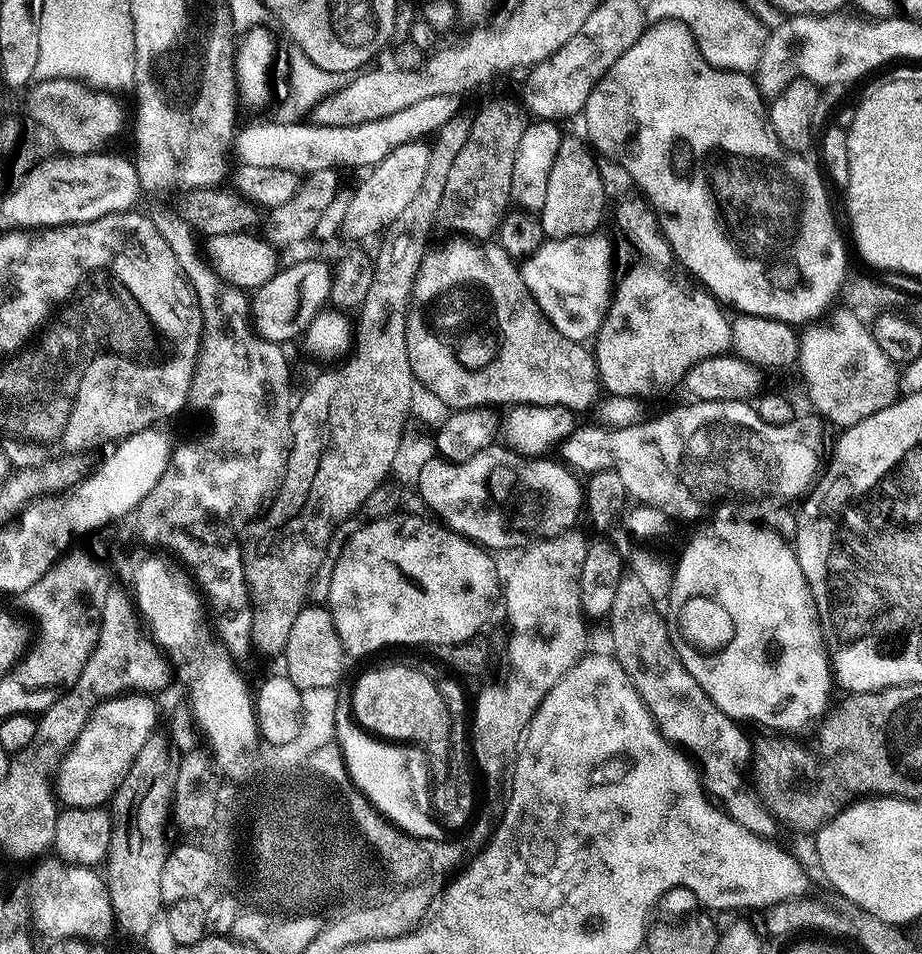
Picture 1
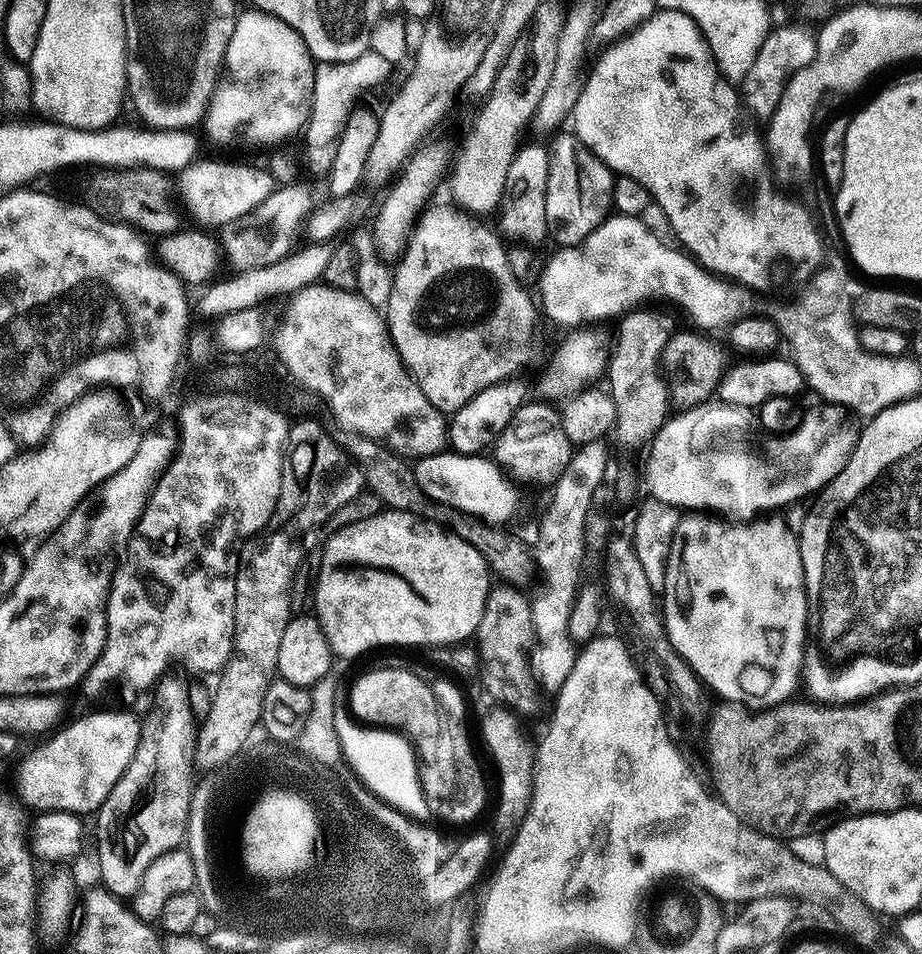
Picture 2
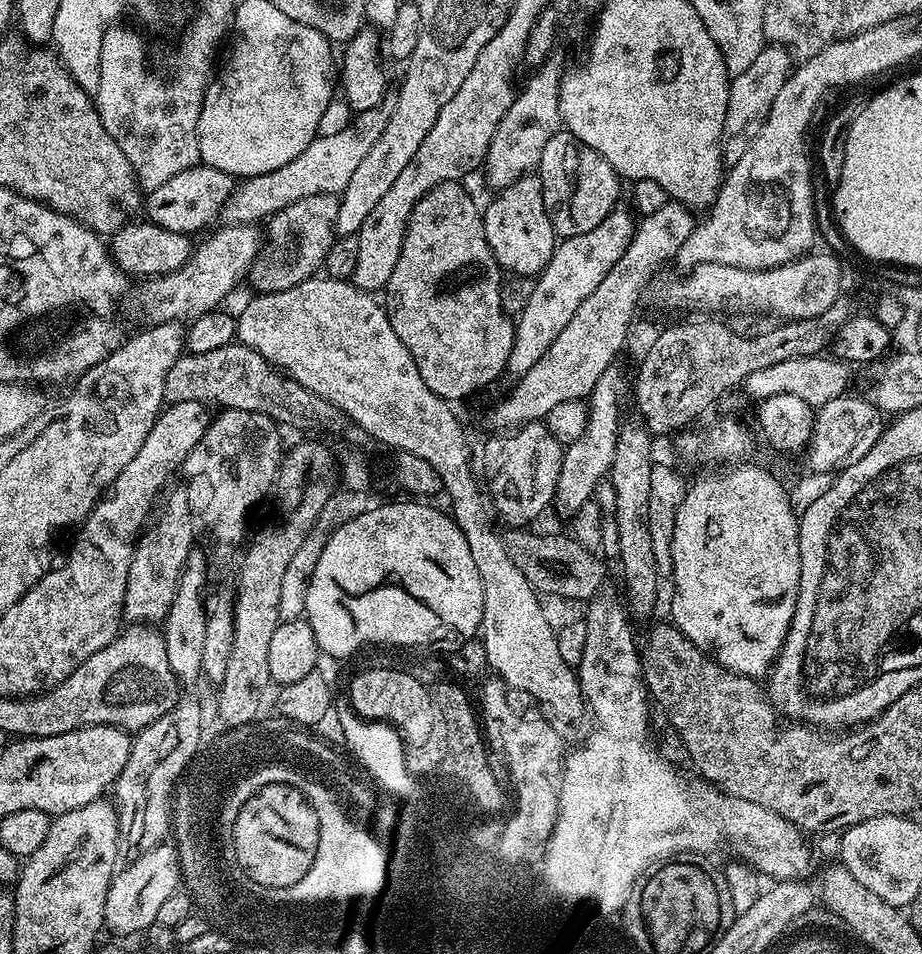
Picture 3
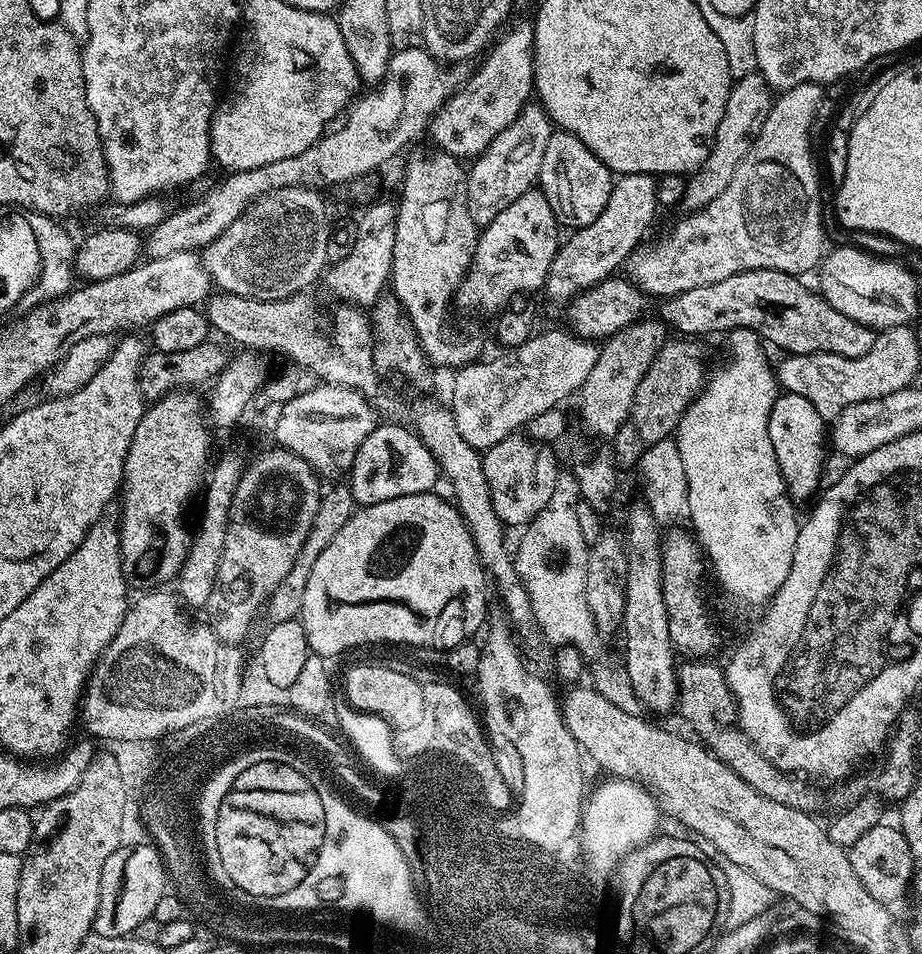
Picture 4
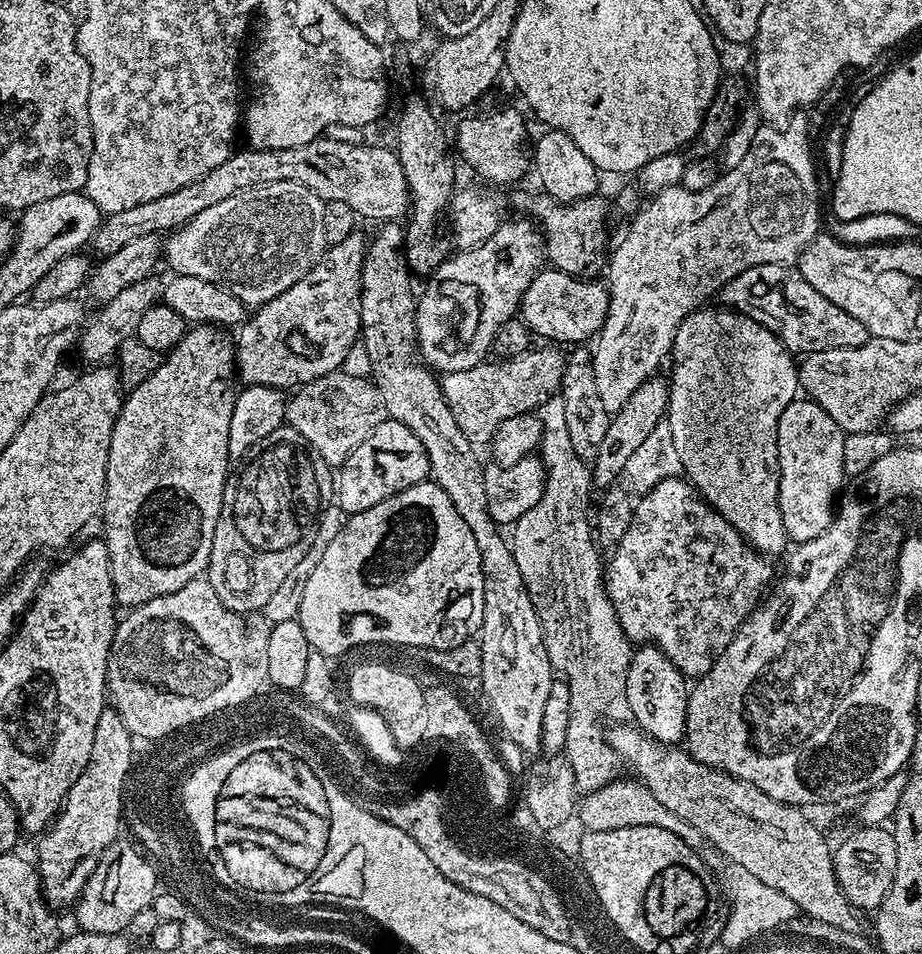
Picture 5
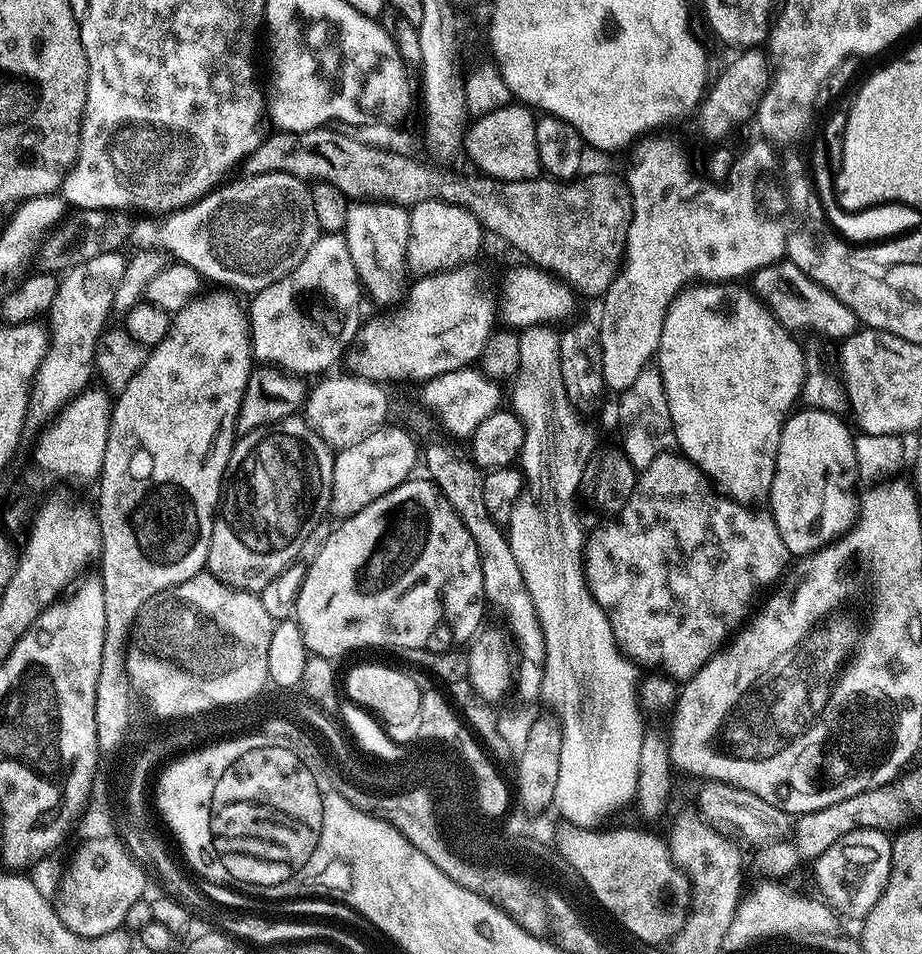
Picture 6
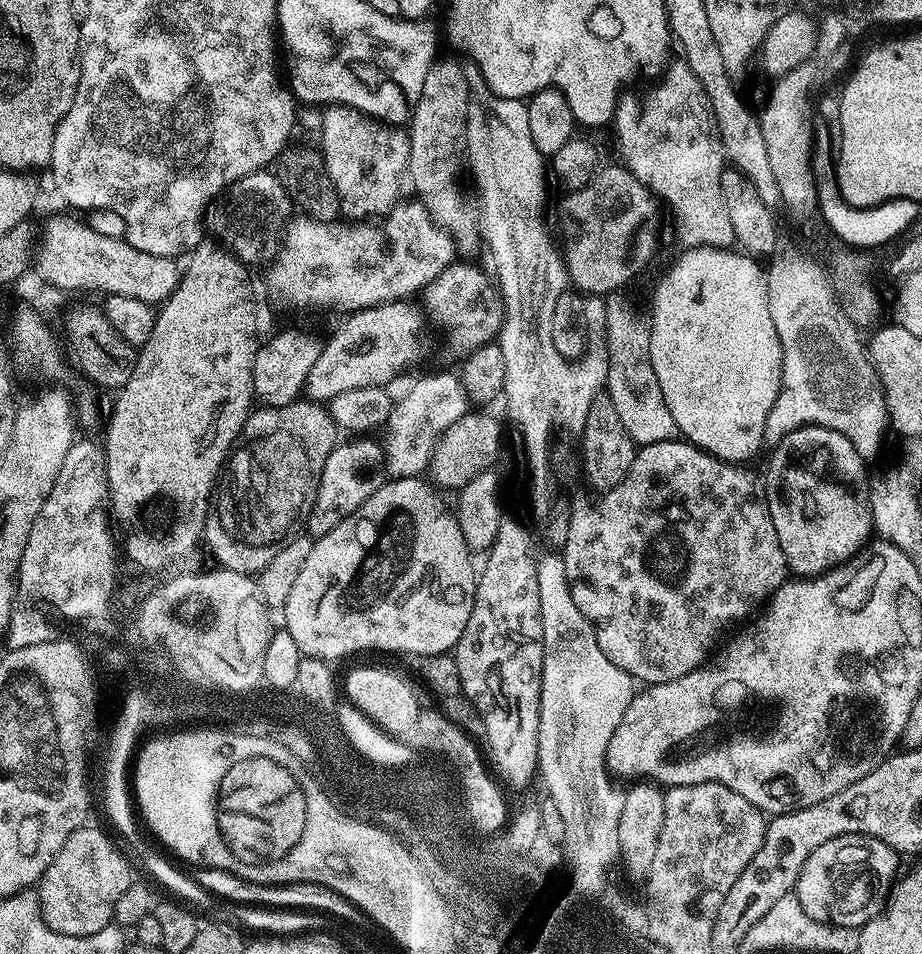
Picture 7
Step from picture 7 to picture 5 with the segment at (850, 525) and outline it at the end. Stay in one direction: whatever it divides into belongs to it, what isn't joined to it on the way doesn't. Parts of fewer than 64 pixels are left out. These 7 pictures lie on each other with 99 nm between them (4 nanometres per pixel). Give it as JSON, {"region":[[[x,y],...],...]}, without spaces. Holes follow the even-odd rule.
{"region":[[[807,398],[792,400],[790,406],[782,410],[782,418],[778,418],[778,506],[782,510],[782,526],[793,545],[818,538],[818,534],[832,525],[838,497],[845,491],[845,435],[838,422],[834,422],[822,406]]]}

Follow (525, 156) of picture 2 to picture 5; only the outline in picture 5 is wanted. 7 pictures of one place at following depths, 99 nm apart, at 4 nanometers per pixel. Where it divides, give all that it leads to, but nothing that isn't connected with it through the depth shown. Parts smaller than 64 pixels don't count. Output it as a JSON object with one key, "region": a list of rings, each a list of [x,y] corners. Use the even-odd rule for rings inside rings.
{"region":[[[516,218],[520,220],[505,219],[498,226],[498,230],[494,230],[494,234],[490,234],[490,238],[486,238],[486,242],[482,242],[477,248],[466,248],[457,251],[457,256],[449,255],[447,258],[441,260],[440,264],[427,277],[428,285],[424,288],[424,296],[419,297],[416,306],[416,338],[418,341],[418,352],[425,364],[429,368],[435,370],[440,374],[447,374],[450,372],[457,372],[458,370],[470,370],[474,366],[485,363],[489,359],[490,353],[493,351],[493,344],[495,338],[506,321],[515,317],[520,311],[520,303],[526,294],[526,290],[530,286],[530,282],[536,276],[536,273],[545,267],[546,257],[544,254],[544,234],[539,227],[531,219]]]}

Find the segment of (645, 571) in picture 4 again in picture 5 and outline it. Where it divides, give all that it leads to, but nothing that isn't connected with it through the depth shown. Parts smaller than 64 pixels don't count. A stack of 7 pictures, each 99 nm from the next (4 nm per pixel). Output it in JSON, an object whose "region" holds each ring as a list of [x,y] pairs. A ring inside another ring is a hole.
{"region":[[[653,644],[637,647],[626,670],[626,702],[629,717],[635,727],[647,736],[653,736],[658,743],[676,746],[685,739],[686,718],[688,717],[689,681]]]}

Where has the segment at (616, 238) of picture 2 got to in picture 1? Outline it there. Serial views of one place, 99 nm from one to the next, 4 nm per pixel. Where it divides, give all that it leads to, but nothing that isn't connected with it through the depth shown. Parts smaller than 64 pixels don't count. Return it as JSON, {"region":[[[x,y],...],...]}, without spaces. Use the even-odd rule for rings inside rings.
{"region":[[[600,235],[571,236],[561,240],[545,239],[522,264],[522,275],[534,302],[538,302],[544,317],[571,340],[591,341],[597,330],[603,326],[604,316],[608,313],[608,305],[612,303],[614,295],[612,244],[606,237]]]}

